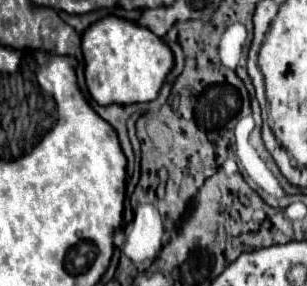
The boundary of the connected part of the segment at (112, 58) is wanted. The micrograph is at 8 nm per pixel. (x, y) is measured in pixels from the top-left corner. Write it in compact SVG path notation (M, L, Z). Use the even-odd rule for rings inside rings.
M107 16L83 32L83 58L89 94L101 106L155 100L173 66L173 54L159 36L117 16Z

